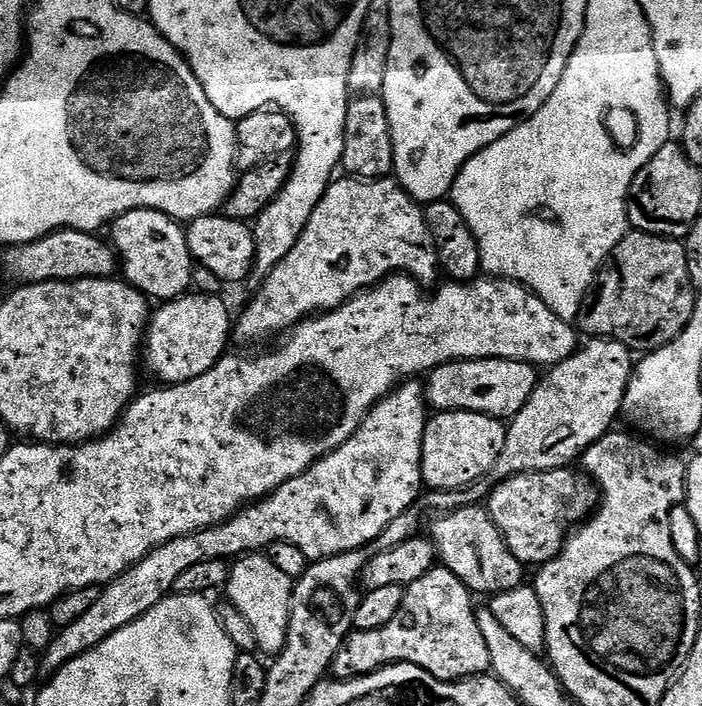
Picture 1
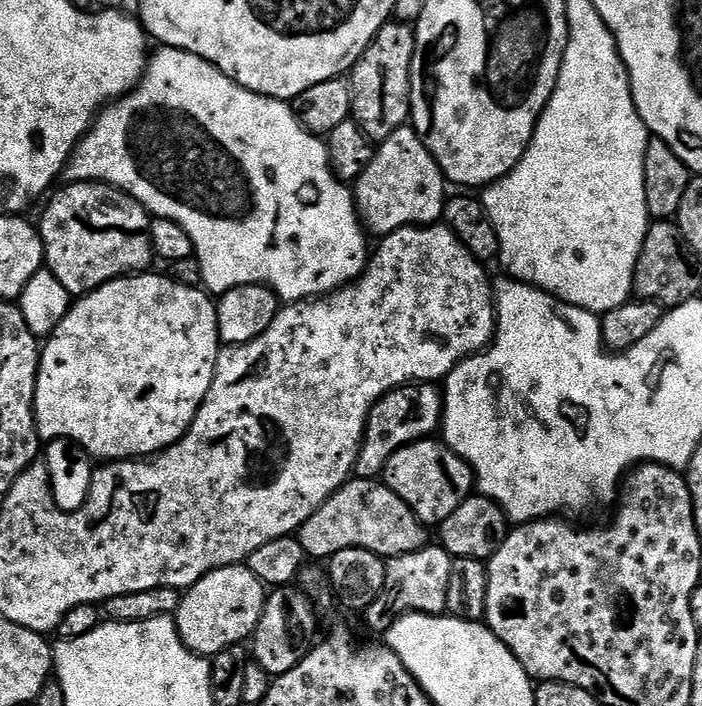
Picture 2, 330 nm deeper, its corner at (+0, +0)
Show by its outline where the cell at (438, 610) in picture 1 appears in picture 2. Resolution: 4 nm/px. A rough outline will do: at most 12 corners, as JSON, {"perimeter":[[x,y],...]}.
{"perimeter":[[439,546],[391,557],[362,613],[386,634],[399,616],[447,613],[453,559]]}

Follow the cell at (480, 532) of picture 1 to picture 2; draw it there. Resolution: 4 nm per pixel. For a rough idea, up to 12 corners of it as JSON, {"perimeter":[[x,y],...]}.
{"perimeter":[[350,478],[306,518],[316,562],[347,548],[391,558],[429,529],[387,483]]}

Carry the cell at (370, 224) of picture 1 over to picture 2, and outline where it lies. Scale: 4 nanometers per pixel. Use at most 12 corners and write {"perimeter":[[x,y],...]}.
{"perimeter":[[416,129],[377,147],[354,182],[365,229],[383,238],[437,223],[444,172]]}

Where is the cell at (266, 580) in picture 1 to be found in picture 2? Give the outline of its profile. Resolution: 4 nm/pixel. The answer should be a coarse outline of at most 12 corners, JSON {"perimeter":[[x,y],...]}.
{"perimeter":[[244,564],[207,572],[174,617],[191,652],[244,644],[266,586]]}

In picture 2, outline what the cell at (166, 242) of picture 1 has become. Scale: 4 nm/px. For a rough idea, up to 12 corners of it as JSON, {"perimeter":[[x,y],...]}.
{"perimeter":[[72,182],[38,220],[73,298],[144,274],[153,217],[110,184]]}

